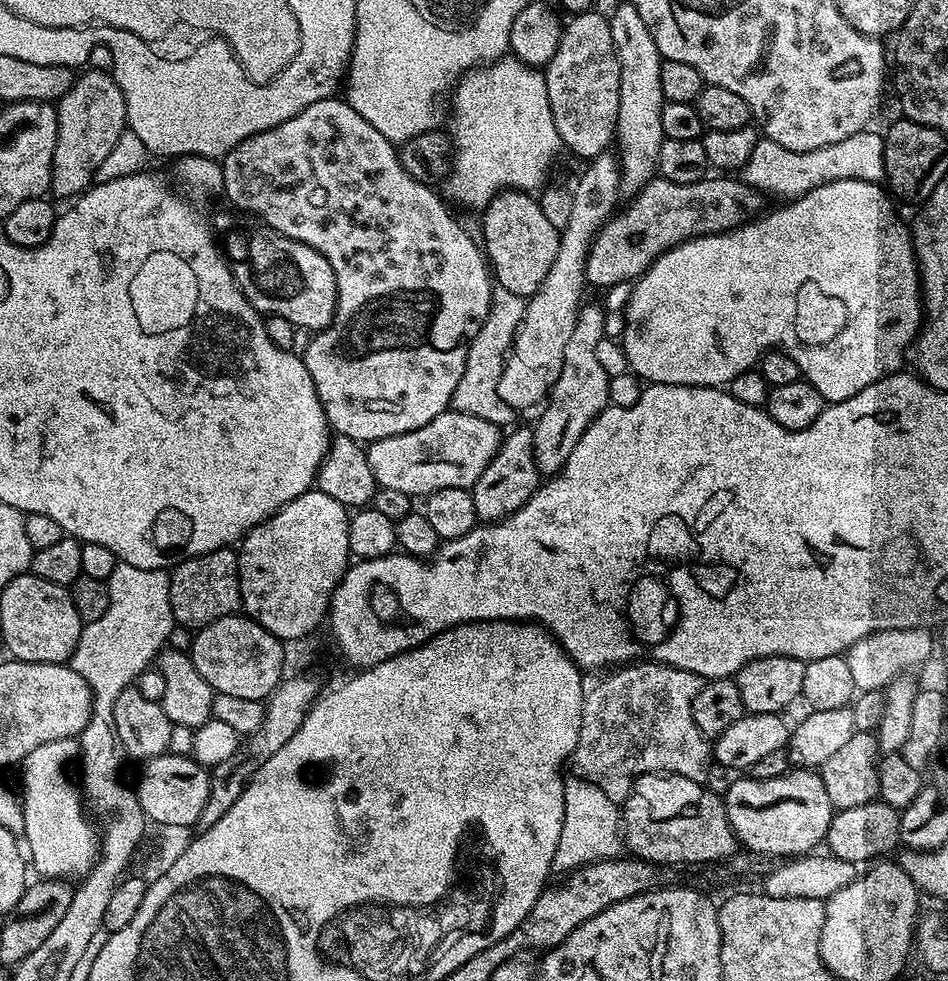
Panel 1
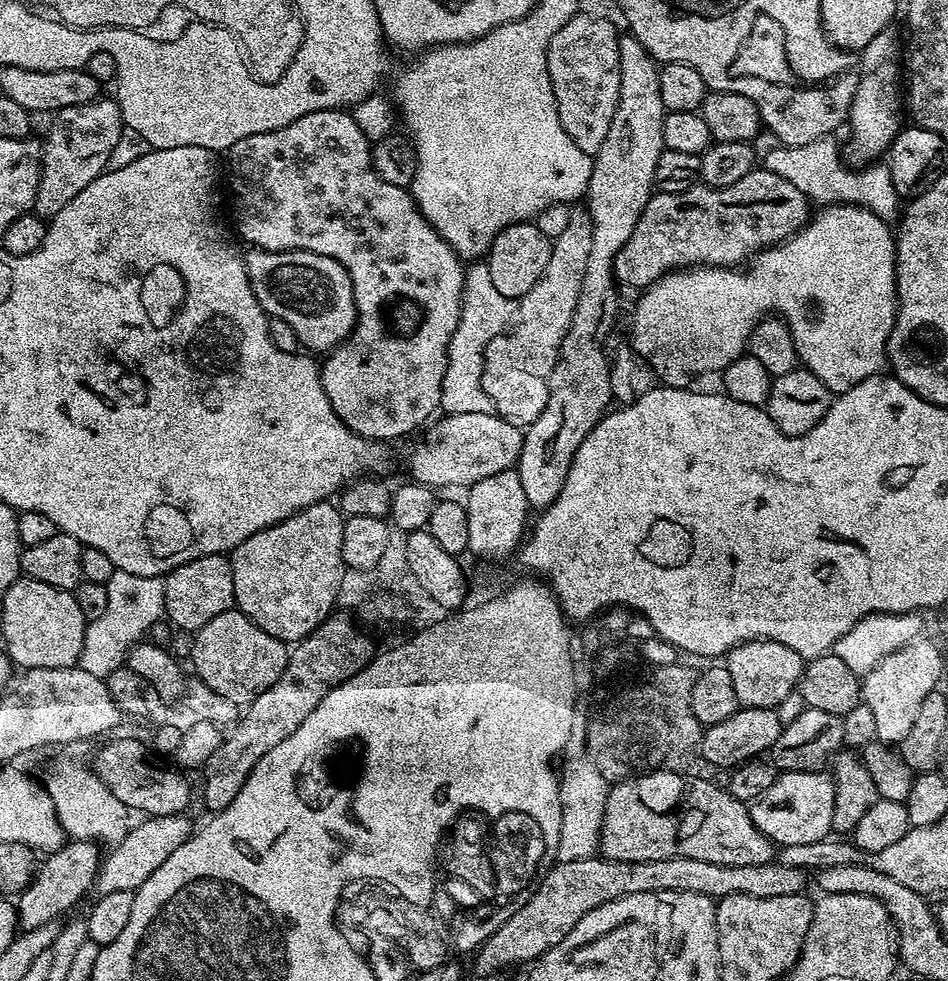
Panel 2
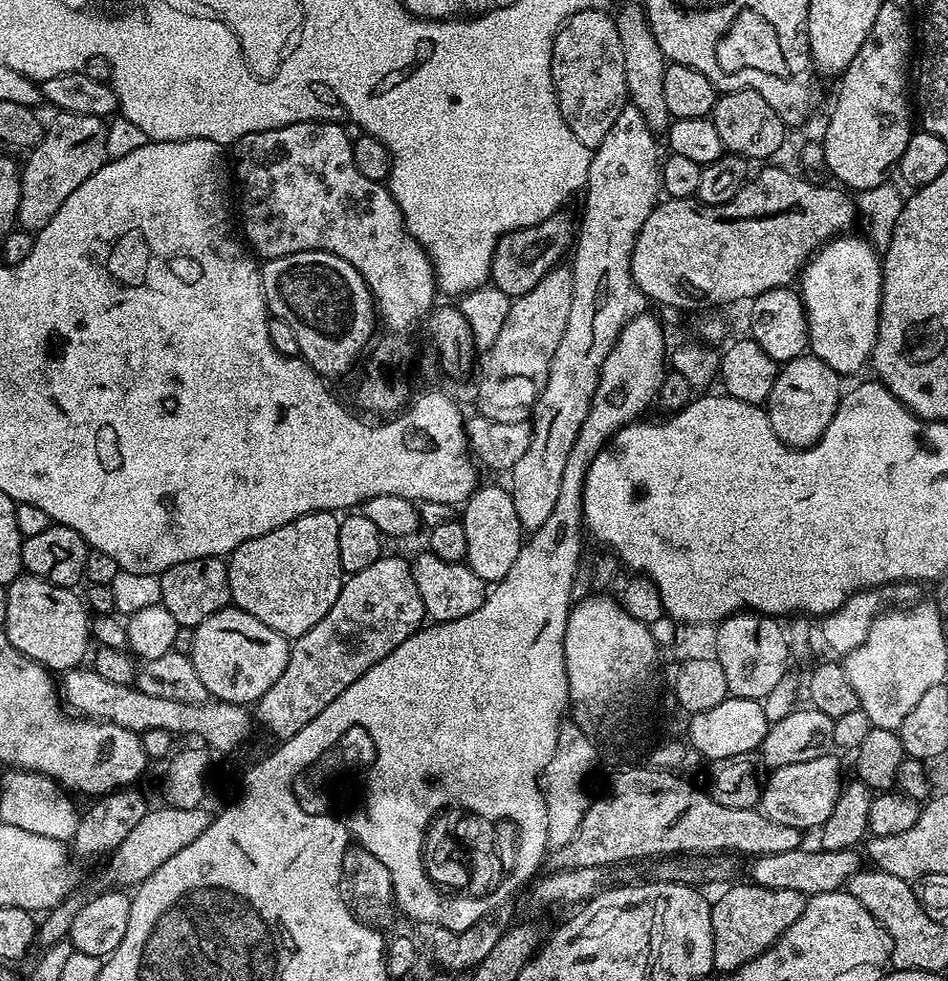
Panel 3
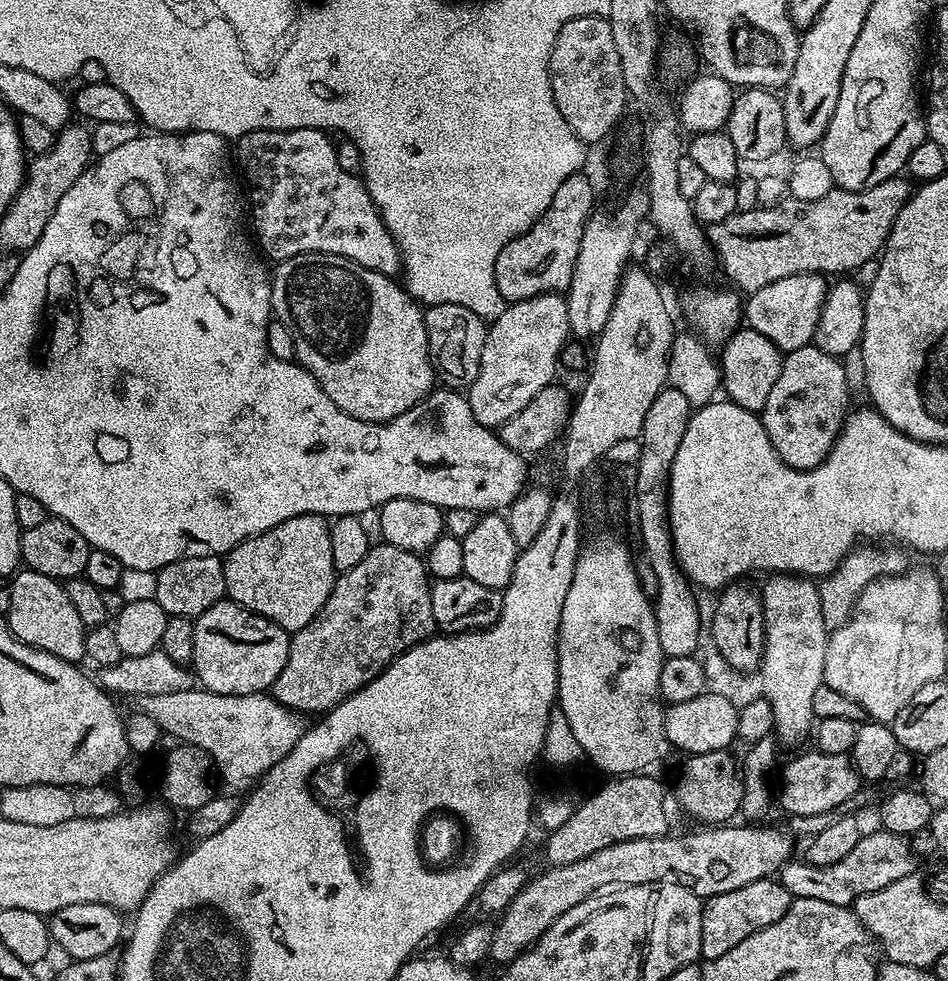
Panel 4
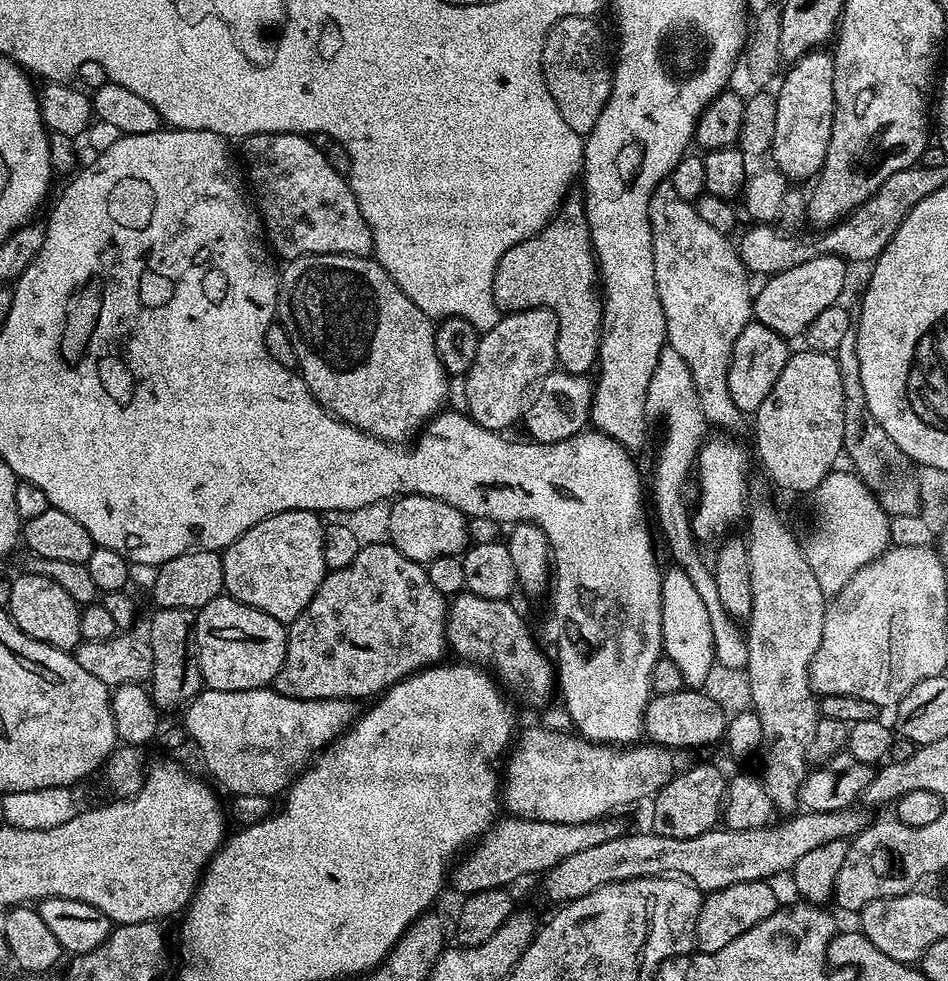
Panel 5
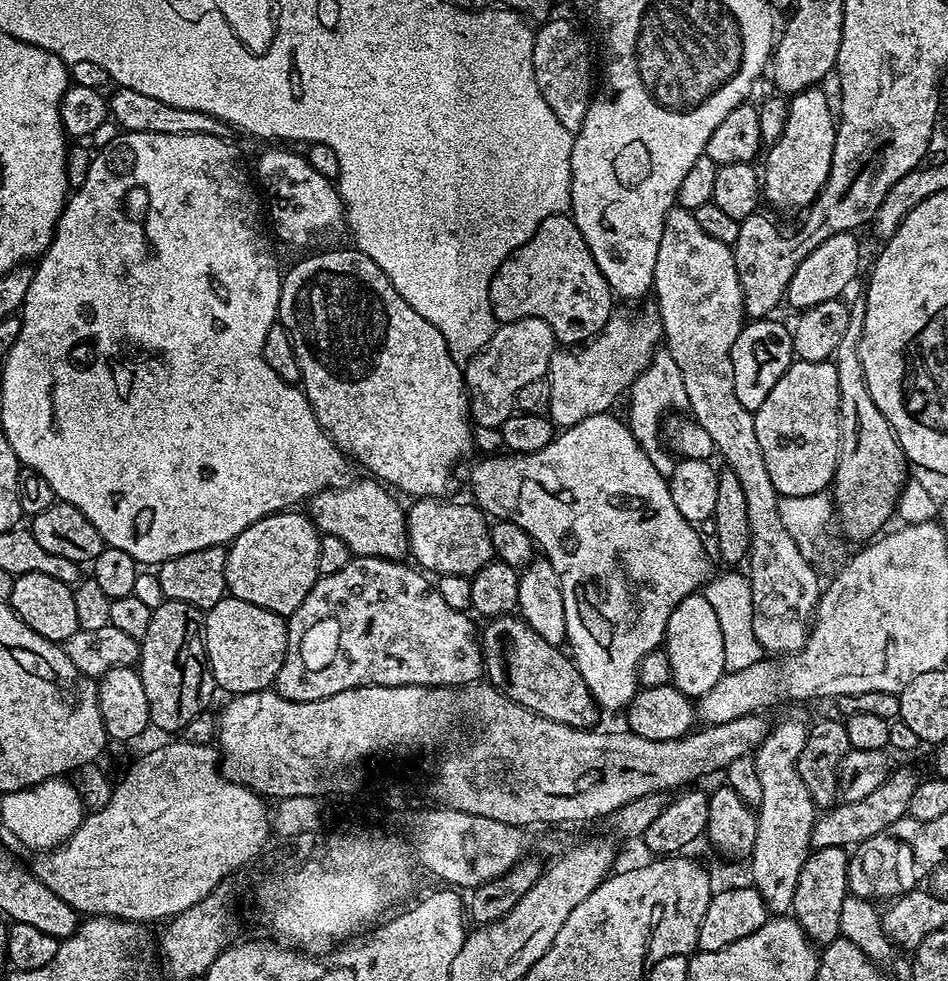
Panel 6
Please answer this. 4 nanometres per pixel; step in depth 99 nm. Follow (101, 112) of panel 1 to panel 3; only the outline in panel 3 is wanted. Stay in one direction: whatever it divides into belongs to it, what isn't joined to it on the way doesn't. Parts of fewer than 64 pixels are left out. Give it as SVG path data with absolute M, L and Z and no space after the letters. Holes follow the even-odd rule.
M69 112L55 113L53 117L52 121L47 121L42 140L38 142L36 148L27 153L28 161L26 159L23 161L20 170L22 198L18 198L16 222L23 231L33 234L41 232L46 222L50 222L50 218L58 214L62 202L66 202L66 198L70 198L70 194L74 194L74 190L78 190L78 186L82 186L82 182L90 178L90 174L97 172L103 164L109 161L107 156L108 124L101 117L76 115Z

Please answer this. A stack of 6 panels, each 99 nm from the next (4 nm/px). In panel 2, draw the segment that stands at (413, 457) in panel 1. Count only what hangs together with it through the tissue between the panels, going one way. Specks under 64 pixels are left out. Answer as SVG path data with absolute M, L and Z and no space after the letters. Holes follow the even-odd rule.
M495 412L454 413L445 415L436 432L420 440L408 456L408 472L413 481L430 489L461 488L467 490L474 482L490 478L490 474L502 474L502 470L515 468L520 459L524 432L506 422Z

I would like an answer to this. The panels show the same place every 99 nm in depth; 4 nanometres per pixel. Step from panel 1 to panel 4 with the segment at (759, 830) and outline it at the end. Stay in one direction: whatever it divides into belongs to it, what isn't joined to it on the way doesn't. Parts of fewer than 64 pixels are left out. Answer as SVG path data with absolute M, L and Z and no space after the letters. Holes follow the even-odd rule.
M811 751L794 757L785 766L780 784L778 780L778 804L788 811L789 817L829 812L834 810L834 806L838 806L838 802L846 802L846 798L861 791L861 778L847 755Z

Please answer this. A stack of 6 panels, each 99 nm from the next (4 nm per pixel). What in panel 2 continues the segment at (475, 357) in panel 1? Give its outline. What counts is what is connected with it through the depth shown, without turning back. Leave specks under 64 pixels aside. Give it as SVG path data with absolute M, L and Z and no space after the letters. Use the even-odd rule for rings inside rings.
M473 261L465 271L463 298L460 306L460 316L458 326L451 336L448 346L447 368L444 371L442 380L442 395L440 397L439 409L447 415L454 413L488 413L492 411L493 403L482 390L482 370L485 368L485 348L498 336L505 331L511 324L512 316L515 312L515 301L512 301L504 294L499 293L491 275L487 261Z

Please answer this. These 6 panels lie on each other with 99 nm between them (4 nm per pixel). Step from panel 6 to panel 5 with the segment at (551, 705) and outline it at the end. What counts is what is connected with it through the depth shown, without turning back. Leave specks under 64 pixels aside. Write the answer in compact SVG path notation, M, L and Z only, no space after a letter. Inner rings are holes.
M467 590L451 597L448 644L453 653L456 651L460 655L457 657L461 661L491 670L509 693L512 691L514 695L521 696L528 704L544 706L553 699L552 692L554 696L554 664L549 657L549 661L544 657L543 650L528 633L523 614L512 603L511 599L478 598L478 594Z

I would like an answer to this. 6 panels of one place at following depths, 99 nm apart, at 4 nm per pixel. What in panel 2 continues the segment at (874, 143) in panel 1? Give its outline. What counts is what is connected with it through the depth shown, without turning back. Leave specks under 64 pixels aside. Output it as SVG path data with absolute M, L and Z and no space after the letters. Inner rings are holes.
M823 136L821 140L815 140L806 146L775 146L765 156L763 153L763 167L798 186L798 190L802 190L809 201L816 203L817 200L817 205L859 204L861 208L869 208L871 212L878 214L878 218L895 221L902 208L902 197L894 190L894 178L890 178L887 163L849 166L842 155L841 145L839 148L834 141L832 136Z

